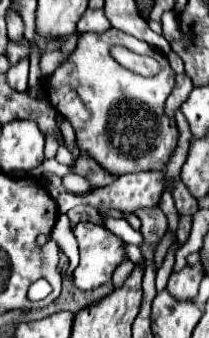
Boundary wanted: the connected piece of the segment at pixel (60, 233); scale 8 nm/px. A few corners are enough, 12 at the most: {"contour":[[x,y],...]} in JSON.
{"contour":[[67,214],[58,215],[52,237],[69,259],[71,279],[79,251]]}

